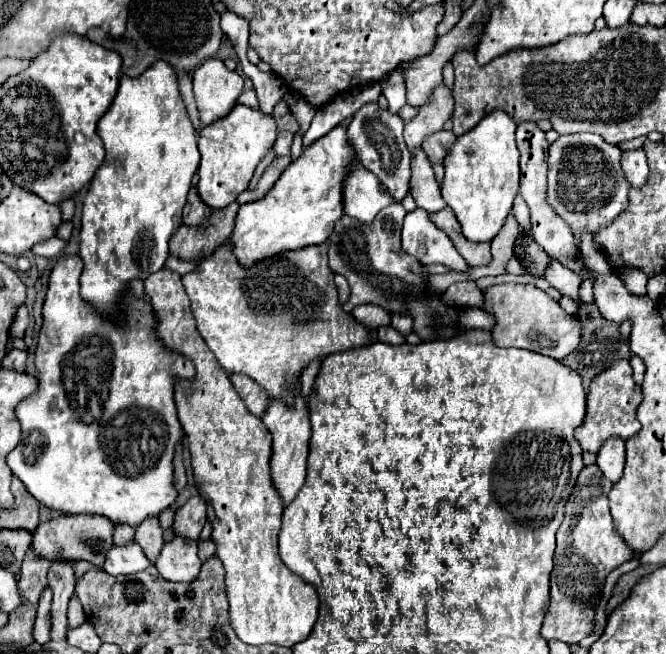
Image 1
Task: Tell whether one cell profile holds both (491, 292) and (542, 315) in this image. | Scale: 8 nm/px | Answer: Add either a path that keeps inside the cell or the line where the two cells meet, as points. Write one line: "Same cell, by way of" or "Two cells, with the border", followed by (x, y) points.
Same cell, by way of (516, 298)

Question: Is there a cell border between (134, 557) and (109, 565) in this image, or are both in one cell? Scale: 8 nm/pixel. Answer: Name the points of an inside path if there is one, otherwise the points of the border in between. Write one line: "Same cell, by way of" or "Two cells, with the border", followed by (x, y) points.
Same cell, by way of (126, 566), (109, 567)

